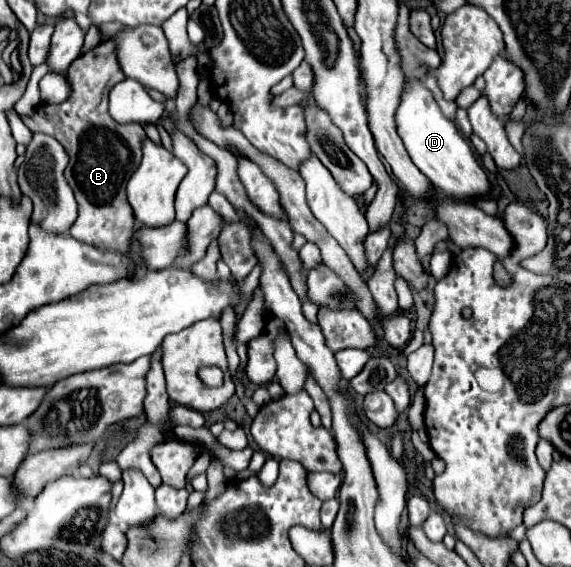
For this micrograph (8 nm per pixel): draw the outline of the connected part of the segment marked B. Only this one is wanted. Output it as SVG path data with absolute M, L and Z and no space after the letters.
M100 42L70 66L66 80L72 92L62 104L40 104L34 114L20 116L32 132L54 136L70 156L64 178L78 202L78 218L74 220L74 230L70 228L70 234L86 244L118 252L128 252L128 240L134 230L134 214L126 198L126 182L142 160L144 138L140 124L118 124L106 114L110 86L124 78L126 76L122 76L114 56L114 44Z

